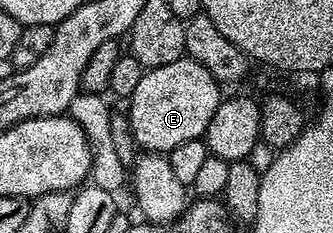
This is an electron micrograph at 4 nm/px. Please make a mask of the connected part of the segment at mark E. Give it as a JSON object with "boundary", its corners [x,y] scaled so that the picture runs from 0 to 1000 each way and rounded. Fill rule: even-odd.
{"boundary":[[[556,240],[523,270],[498,270],[498,288],[435,309],[426,356],[414,356],[402,408],[381,438],[378,498],[423,644],[502,665],[523,631],[547,631],[547,614],[610,592],[664,429],[661,352],[619,305],[619,288],[607,288],[607,270]]]}

